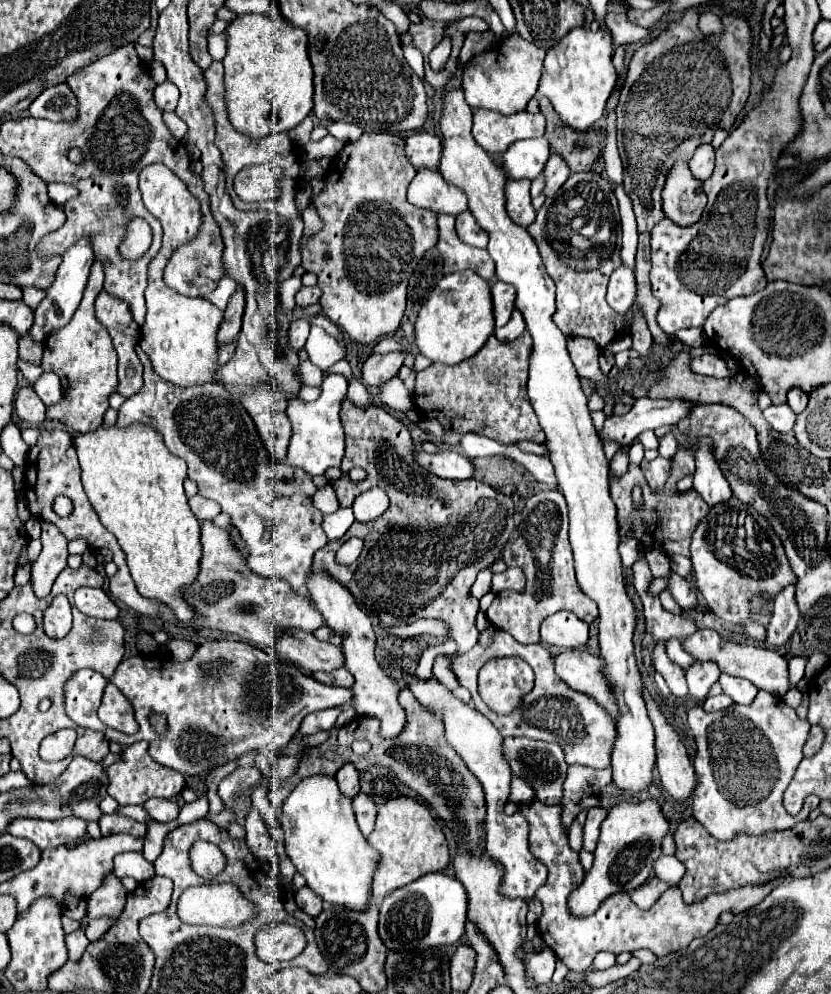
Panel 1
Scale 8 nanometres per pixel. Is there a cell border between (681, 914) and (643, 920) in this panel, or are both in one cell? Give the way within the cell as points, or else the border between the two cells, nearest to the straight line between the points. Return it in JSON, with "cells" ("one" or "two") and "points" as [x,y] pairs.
{"cells":"one","points":[[662,918]]}

